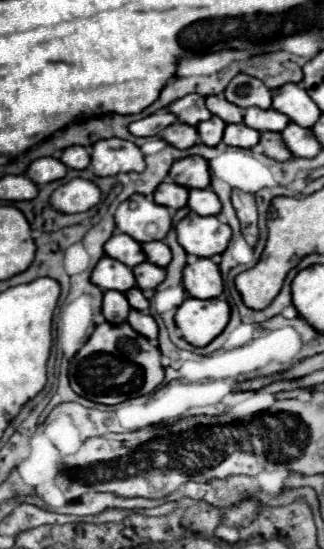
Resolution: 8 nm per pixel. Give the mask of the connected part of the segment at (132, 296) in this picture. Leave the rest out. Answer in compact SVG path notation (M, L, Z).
M138 286L130 288L130 290L126 292L126 298L128 298L130 306L132 306L132 308L136 308L136 310L142 310L142 312L146 312L146 310L148 310L148 306L150 306L150 302L146 300L146 296L142 294L142 290L140 290Z

